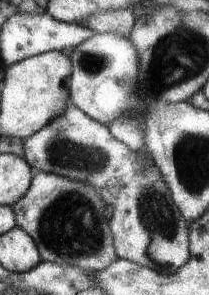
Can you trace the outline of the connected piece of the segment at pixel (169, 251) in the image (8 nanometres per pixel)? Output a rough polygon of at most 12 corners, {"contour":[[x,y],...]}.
{"contour":[[71,101],[25,138],[36,172],[97,188],[119,257],[175,273],[191,225],[160,168]]}

